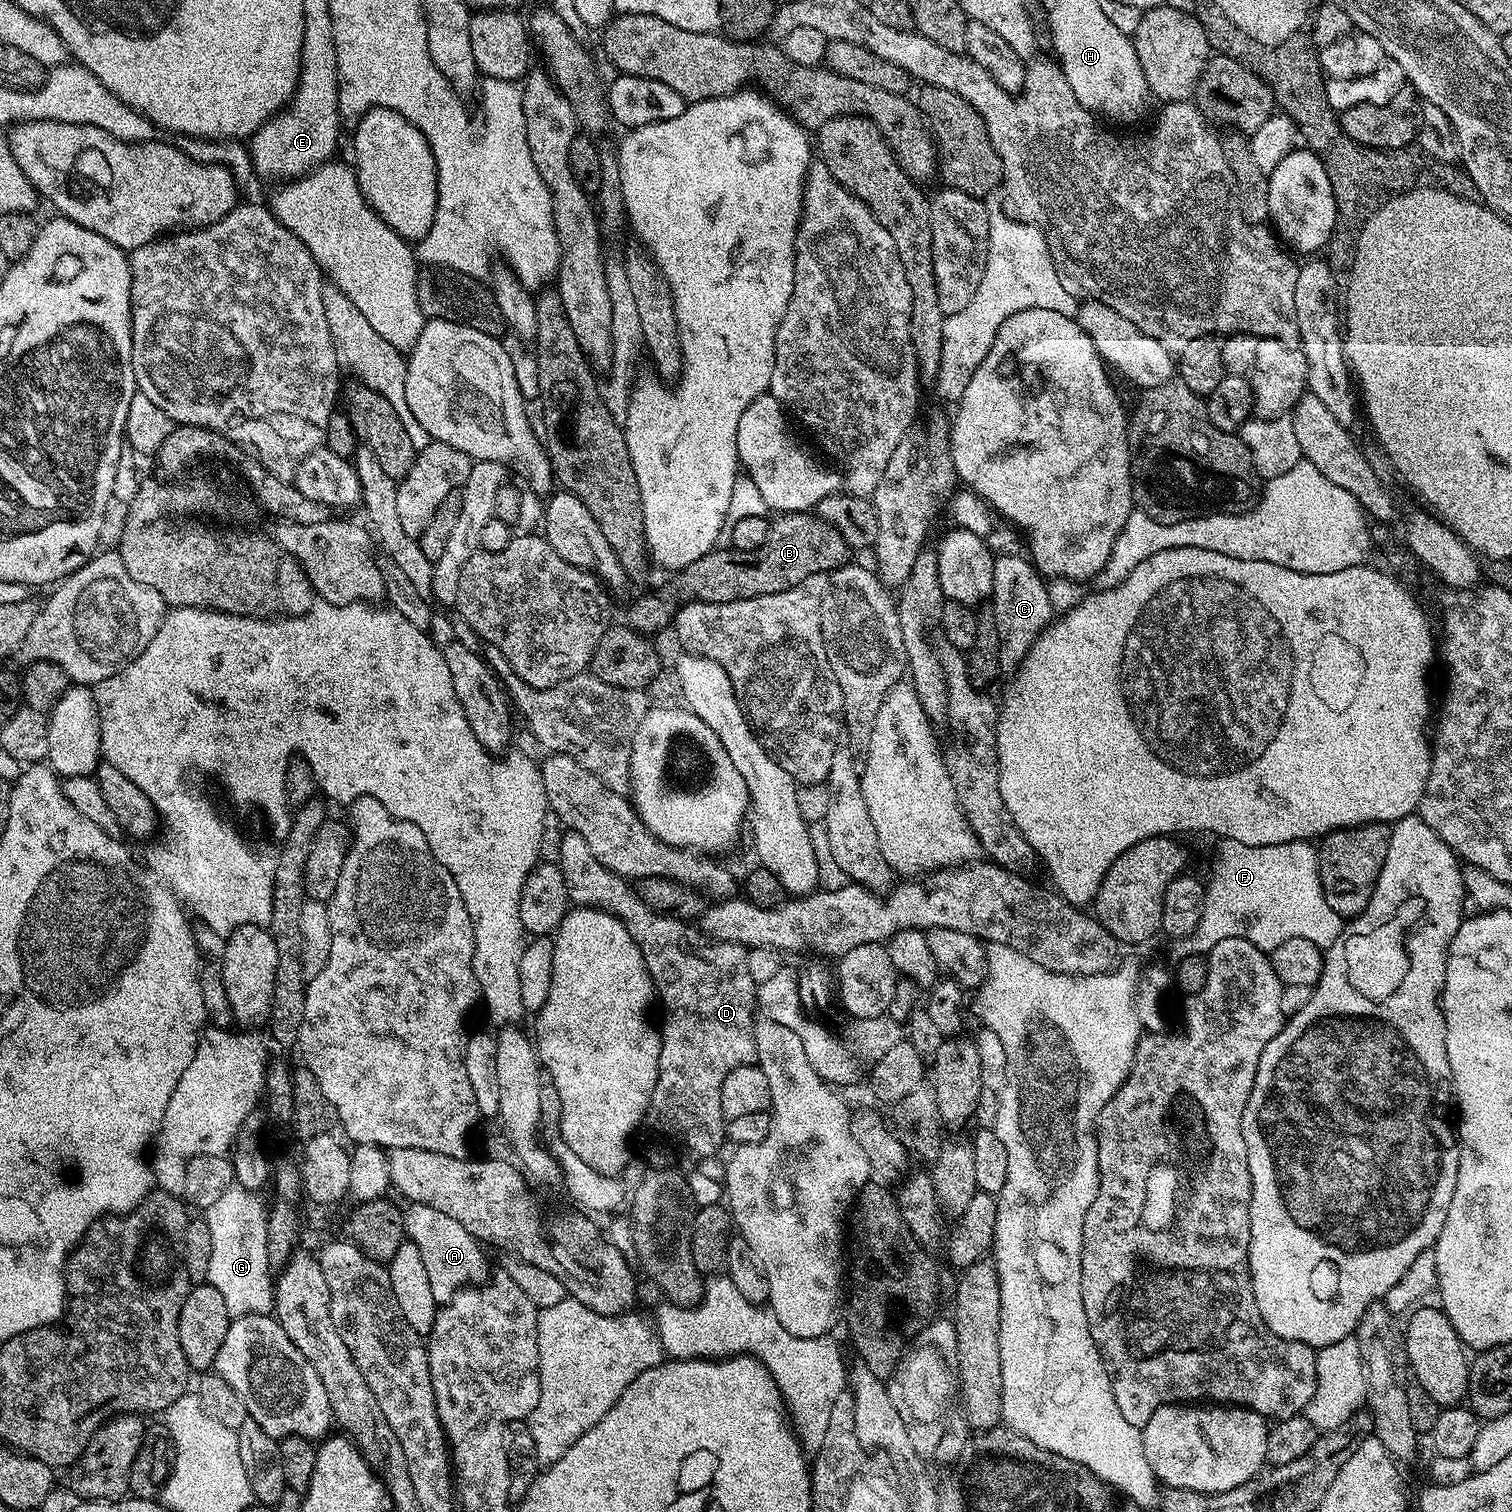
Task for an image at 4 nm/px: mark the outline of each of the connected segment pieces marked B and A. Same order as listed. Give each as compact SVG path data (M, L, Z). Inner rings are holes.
M815 511L807 512L785 512L777 515L771 521L768 529L766 542L754 550L738 550L731 546L717 546L708 552L698 562L690 566L679 569L657 592L652 592L649 596L640 596L628 608L626 623L635 632L652 634L655 628L660 628L664 623L671 621L676 613L685 604L699 602L701 604L729 604L739 600L749 600L758 598L766 594L778 594L798 586L806 578L810 578L815 572L831 574L837 568L849 563L850 547L844 540L842 534L832 524L823 520Z
M409 1203L403 1209L403 1214L405 1237L414 1246L418 1246L418 1251L422 1254L431 1293L437 1305L448 1303L454 1298L454 1294L458 1294L462 1289L479 1286L489 1279L490 1271L488 1272L488 1264L484 1261L485 1249L480 1241L473 1238L470 1230L466 1230L466 1226L431 1206L421 1204Z

